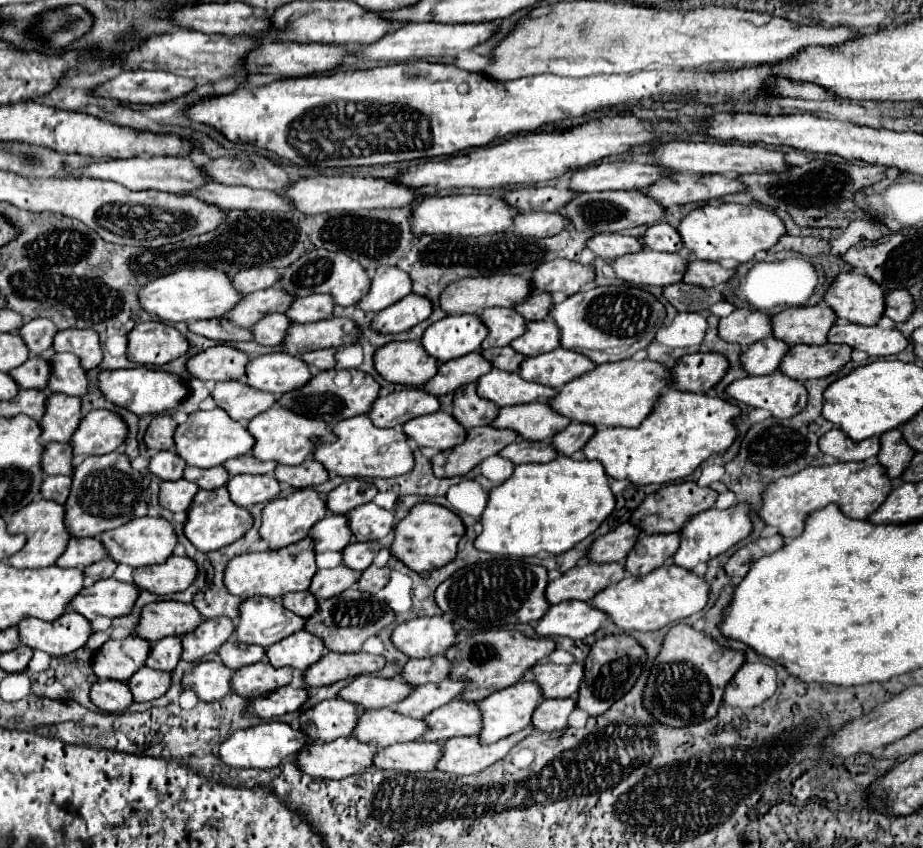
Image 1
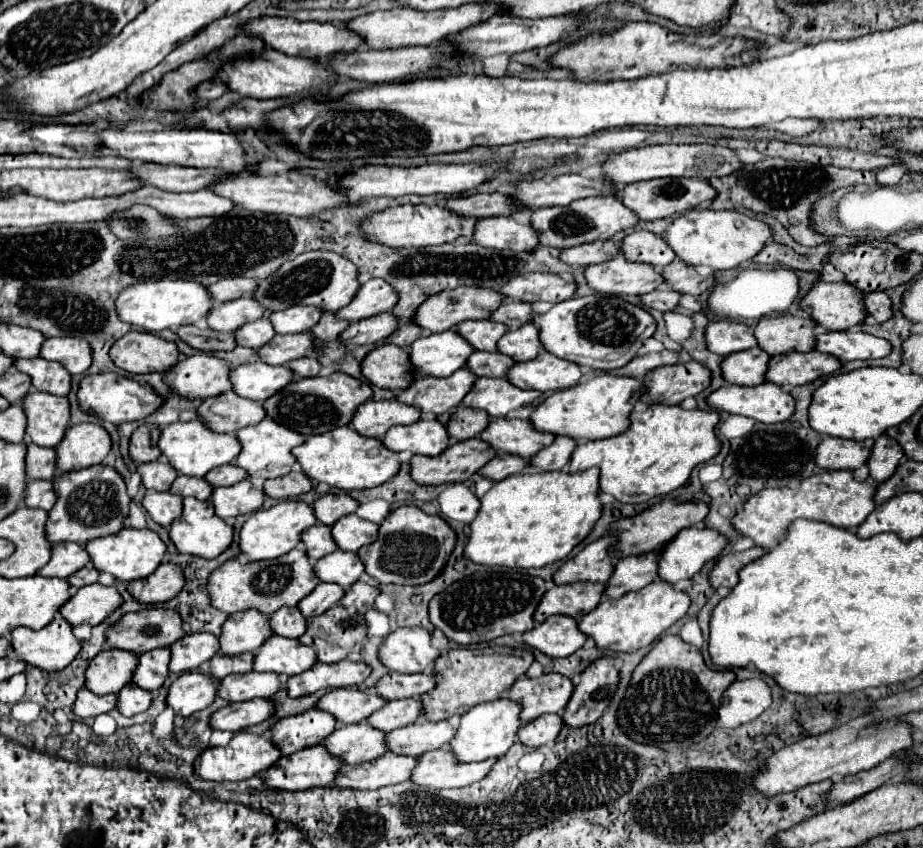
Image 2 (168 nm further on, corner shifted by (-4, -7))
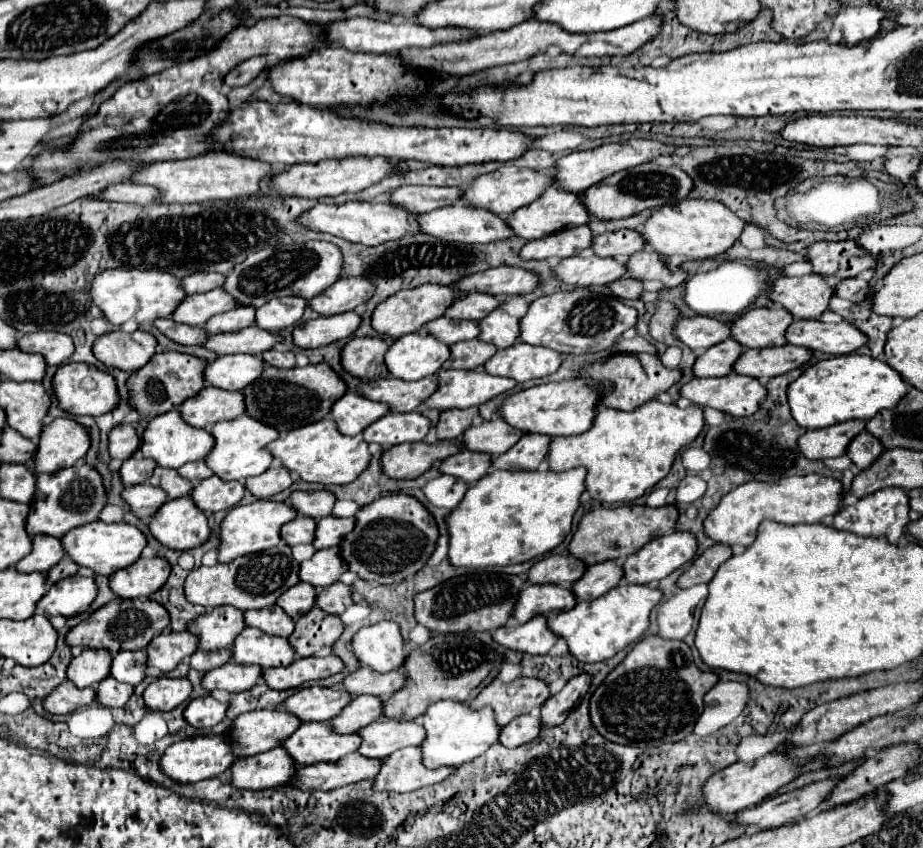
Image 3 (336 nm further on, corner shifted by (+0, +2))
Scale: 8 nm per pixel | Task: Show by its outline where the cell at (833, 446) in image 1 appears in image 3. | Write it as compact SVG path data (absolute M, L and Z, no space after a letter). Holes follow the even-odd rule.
M864 421L836 423L834 427L826 427L822 431L806 431L798 445L808 459L828 459L844 455L852 439L866 427Z

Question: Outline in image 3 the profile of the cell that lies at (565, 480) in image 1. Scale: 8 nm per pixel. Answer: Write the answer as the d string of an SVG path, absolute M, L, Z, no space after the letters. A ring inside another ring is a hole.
M574 467L562 473L556 471L502 471L502 469L492 469L490 473L486 473L482 479L478 479L476 485L470 485L466 497L462 499L462 503L446 517L448 523L448 531L450 531L450 547L448 547L448 557L450 563L456 567L492 567L492 565L508 565L508 563L524 563L530 561L534 557L542 557L546 553L550 553L552 549L556 549L566 535L572 529L572 517L580 507L580 495L584 493L584 477L586 477L586 469L584 467Z

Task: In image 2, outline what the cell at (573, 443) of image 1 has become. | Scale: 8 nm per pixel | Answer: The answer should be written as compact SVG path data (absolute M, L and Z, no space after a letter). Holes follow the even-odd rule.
M556 436L548 448L544 448L534 458L530 458L530 468L538 470L538 472L562 470L574 452L574 446L576 446L576 442L566 440L564 436Z

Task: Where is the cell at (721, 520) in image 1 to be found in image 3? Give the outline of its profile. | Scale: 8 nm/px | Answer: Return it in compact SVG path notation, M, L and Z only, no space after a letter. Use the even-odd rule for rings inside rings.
M684 531L662 535L624 561L624 579L638 585L660 581L686 565L696 551L698 541L694 535L686 535Z

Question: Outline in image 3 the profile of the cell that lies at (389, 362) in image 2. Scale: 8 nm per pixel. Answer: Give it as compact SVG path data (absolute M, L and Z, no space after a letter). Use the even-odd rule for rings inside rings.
M354 337L342 349L342 367L360 379L386 377L384 355L388 347L382 337Z

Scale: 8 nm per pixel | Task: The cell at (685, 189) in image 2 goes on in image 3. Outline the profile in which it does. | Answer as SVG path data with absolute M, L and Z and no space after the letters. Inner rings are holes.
M644 163L640 167L632 167L626 171L618 171L604 181L592 185L586 189L584 205L590 213L594 213L598 219L624 219L634 213L640 213L644 209L662 207L666 203L678 203L694 189L694 183L686 171L682 171L678 165L656 165L656 163Z

